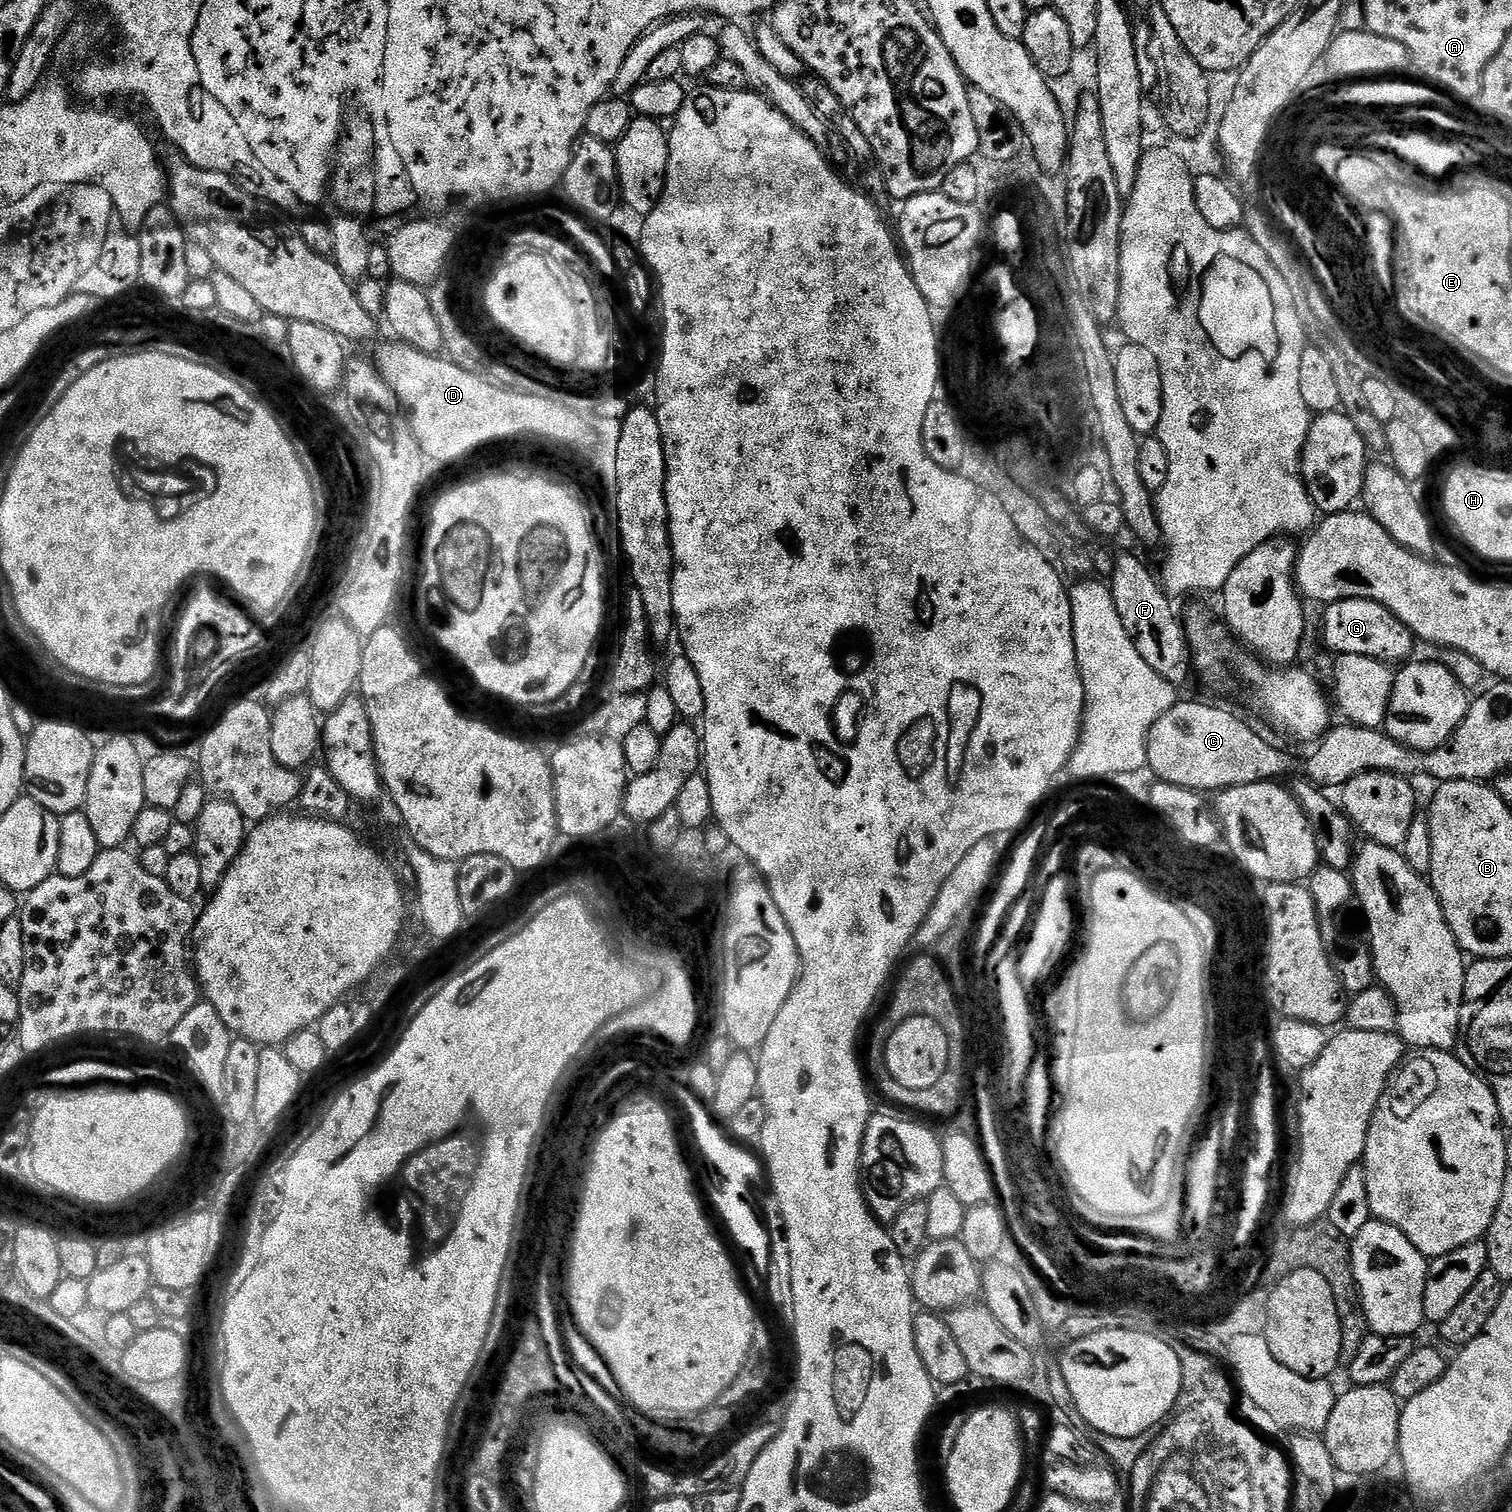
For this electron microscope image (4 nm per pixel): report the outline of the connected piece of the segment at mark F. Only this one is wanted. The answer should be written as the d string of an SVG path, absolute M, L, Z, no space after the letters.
M1118 552L1113 559L1108 585L1122 625L1145 662L1168 684L1183 687L1189 674L1192 674L1188 638L1181 617L1176 617L1169 593L1164 591L1155 573L1151 573L1138 557L1128 552Z

